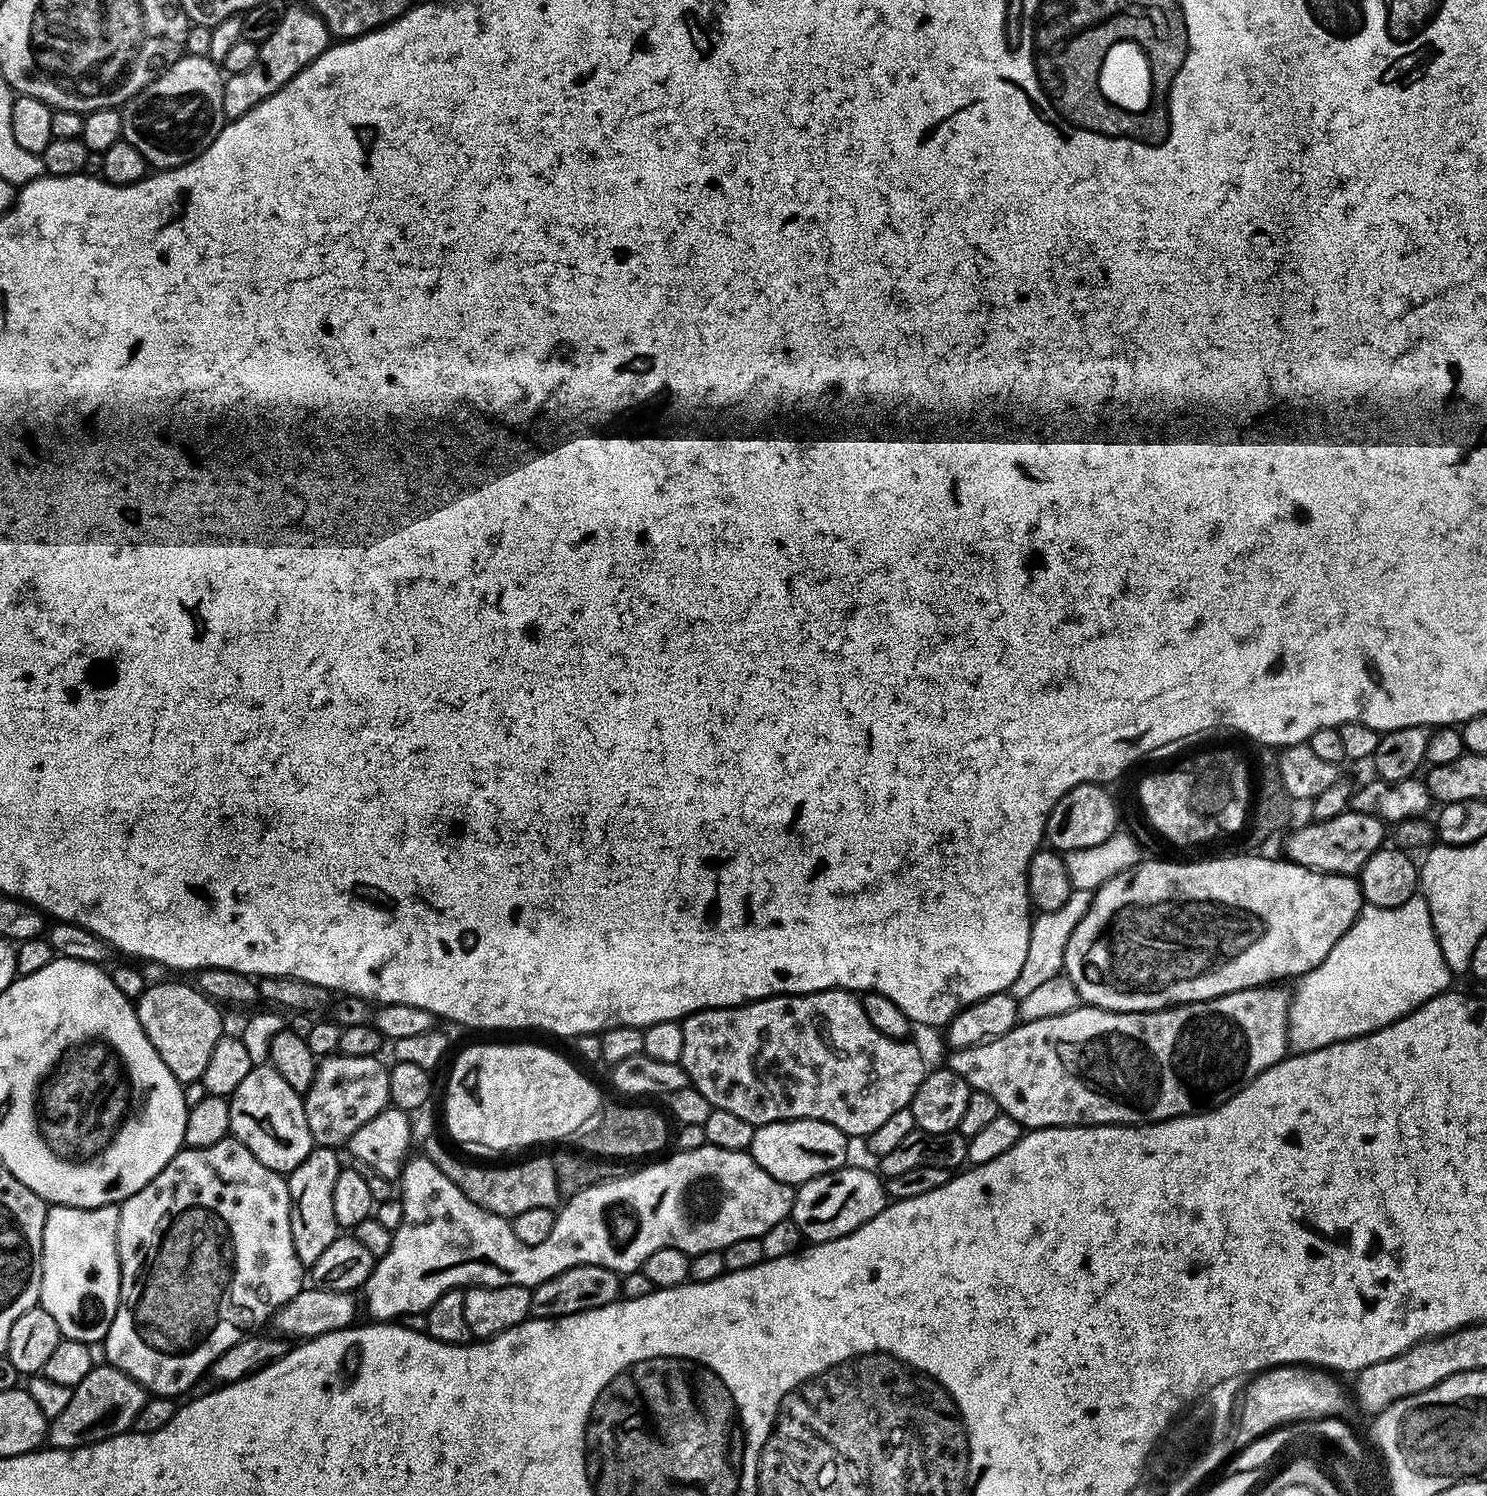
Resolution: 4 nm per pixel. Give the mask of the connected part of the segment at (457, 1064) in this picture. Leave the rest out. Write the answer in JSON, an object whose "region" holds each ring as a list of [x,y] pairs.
{"region":[[[472,1044],[452,1064],[452,1073],[448,1076],[448,1093],[444,1096],[444,1124],[456,1144],[463,1146],[467,1140],[480,1140],[480,1144],[495,1148],[509,1148],[515,1144],[528,1144],[528,1140],[548,1140],[556,1136],[564,1136],[564,1132],[579,1133],[580,1127],[597,1112],[601,1111],[600,1092],[567,1060],[540,1044]]]}

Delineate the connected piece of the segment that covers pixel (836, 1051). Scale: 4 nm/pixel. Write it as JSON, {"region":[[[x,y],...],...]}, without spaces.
{"region":[[[831,988],[825,992],[802,992],[799,994],[777,994],[761,1000],[749,1000],[746,1004],[736,1004],[732,1008],[704,1008],[700,1012],[692,1012],[682,1021],[682,1058],[680,1063],[686,1070],[691,1087],[706,1098],[713,1108],[726,1110],[737,1118],[743,1118],[757,1126],[762,1124],[777,1124],[783,1120],[821,1120],[838,1130],[842,1130],[849,1138],[866,1138],[890,1118],[890,1114],[898,1114],[898,1110],[911,1105],[918,1086],[922,1086],[926,1075],[924,1056],[920,1048],[912,1044],[911,1039],[895,1040],[886,1038],[874,1026],[870,1026],[870,1018],[866,1018],[866,1010],[861,997],[857,993],[842,988]]]}

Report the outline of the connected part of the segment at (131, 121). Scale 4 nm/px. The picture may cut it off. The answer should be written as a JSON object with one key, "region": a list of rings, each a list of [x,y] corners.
{"region":[[[183,55],[173,62],[150,86],[143,88],[134,98],[130,98],[119,109],[122,118],[122,139],[130,142],[142,153],[142,158],[153,169],[167,170],[177,168],[194,158],[198,158],[218,138],[224,129],[226,117],[222,110],[222,90],[225,77],[222,75],[221,65],[215,64],[207,56]]]}

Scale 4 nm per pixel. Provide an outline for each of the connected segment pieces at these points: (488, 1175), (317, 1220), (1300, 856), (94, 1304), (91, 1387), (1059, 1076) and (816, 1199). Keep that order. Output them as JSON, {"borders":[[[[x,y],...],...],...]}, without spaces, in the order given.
{"borders":[[[[436,1136],[425,1142],[422,1152],[434,1162],[434,1166],[438,1166],[438,1170],[442,1170],[442,1174],[446,1174],[446,1178],[450,1178],[450,1182],[454,1182],[454,1186],[458,1186],[458,1190],[462,1190],[462,1194],[466,1194],[466,1198],[470,1198],[470,1202],[505,1218],[536,1209],[541,1201],[536,1198],[528,1200],[528,1192],[544,1192],[556,1183],[556,1165],[553,1160],[534,1158],[520,1164],[504,1162],[499,1166],[485,1166],[480,1162],[469,1162],[463,1155],[455,1156],[450,1149],[444,1148],[443,1142]]],[[[313,1147],[312,1152],[302,1158],[300,1165],[286,1176],[290,1194],[292,1241],[301,1265],[304,1266],[318,1262],[326,1246],[330,1246],[330,1242],[334,1242],[342,1232],[334,1218],[334,1181],[342,1167],[342,1161],[336,1156],[339,1156],[337,1149]]],[[[1349,810],[1334,818],[1307,823],[1301,828],[1294,829],[1295,827],[1293,827],[1287,833],[1289,836],[1288,841],[1284,844],[1285,853],[1283,852],[1283,855],[1291,863],[1315,872],[1355,877],[1366,866],[1367,860],[1386,844],[1384,821],[1374,818],[1370,814],[1358,814]]],[[[58,1204],[49,1207],[48,1213],[46,1214],[46,1222],[44,1223],[44,1229],[42,1230],[42,1290],[40,1291],[40,1302],[39,1307],[46,1310],[46,1314],[50,1314],[50,1318],[54,1318],[54,1322],[58,1322],[58,1330],[60,1331],[61,1337],[66,1340],[77,1340],[83,1344],[89,1346],[99,1345],[106,1338],[106,1334],[110,1330],[110,1322],[114,1322],[114,1314],[118,1310],[118,1302],[120,1301],[120,1259],[118,1258],[118,1218],[120,1217],[120,1209],[115,1204],[107,1204],[101,1208],[71,1208],[65,1204]]],[[[107,1362],[97,1363],[72,1389],[72,1397],[66,1410],[49,1423],[47,1443],[54,1448],[86,1448],[99,1440],[120,1436],[135,1425],[138,1414],[149,1400],[149,1393],[130,1374],[113,1368]]],[[[1265,986],[1247,988],[1219,996],[1213,1000],[1199,1000],[1193,1004],[1177,1004],[1175,1008],[1163,1008],[1157,1012],[1111,1012],[1091,1006],[1077,1006],[1066,1014],[1054,1018],[1038,1018],[1017,1023],[1006,1034],[985,1044],[975,1044],[969,1048],[957,1048],[947,1054],[946,1066],[958,1078],[968,1083],[969,1088],[990,1094],[998,1102],[1003,1115],[1014,1118],[1025,1129],[1033,1128],[1066,1128],[1069,1126],[1091,1126],[1093,1124],[1153,1124],[1155,1120],[1169,1120],[1175,1116],[1187,1116],[1193,1112],[1206,1112],[1209,1108],[1222,1106],[1234,1094],[1238,1094],[1260,1072],[1265,1072],[1284,1059],[1289,1051],[1288,1042],[1288,1006],[1289,989],[1284,986]]],[[[845,1166],[815,1176],[795,1189],[790,1219],[796,1223],[805,1241],[821,1244],[834,1238],[842,1238],[858,1230],[858,1226],[870,1222],[870,1218],[882,1214],[882,1210],[888,1207],[890,1197],[885,1181],[873,1169],[872,1173],[868,1168],[852,1167]]]]}

